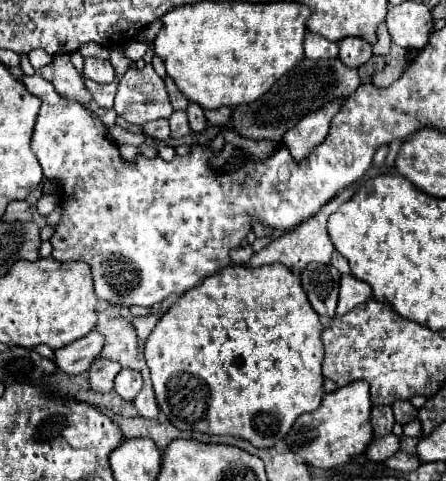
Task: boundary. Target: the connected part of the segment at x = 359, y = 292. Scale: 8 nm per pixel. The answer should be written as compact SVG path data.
M343 275L341 285L339 285L337 315L345 315L345 313L353 311L357 305L361 305L369 299L371 299L371 289L367 283L355 279L353 275Z

